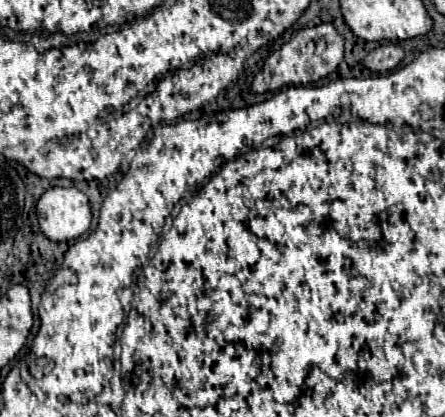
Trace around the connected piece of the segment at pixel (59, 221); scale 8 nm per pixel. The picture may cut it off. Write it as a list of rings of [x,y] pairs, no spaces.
[[[51,187],[37,203],[37,217],[51,241],[69,241],[89,231],[93,215],[85,193],[75,187]]]

